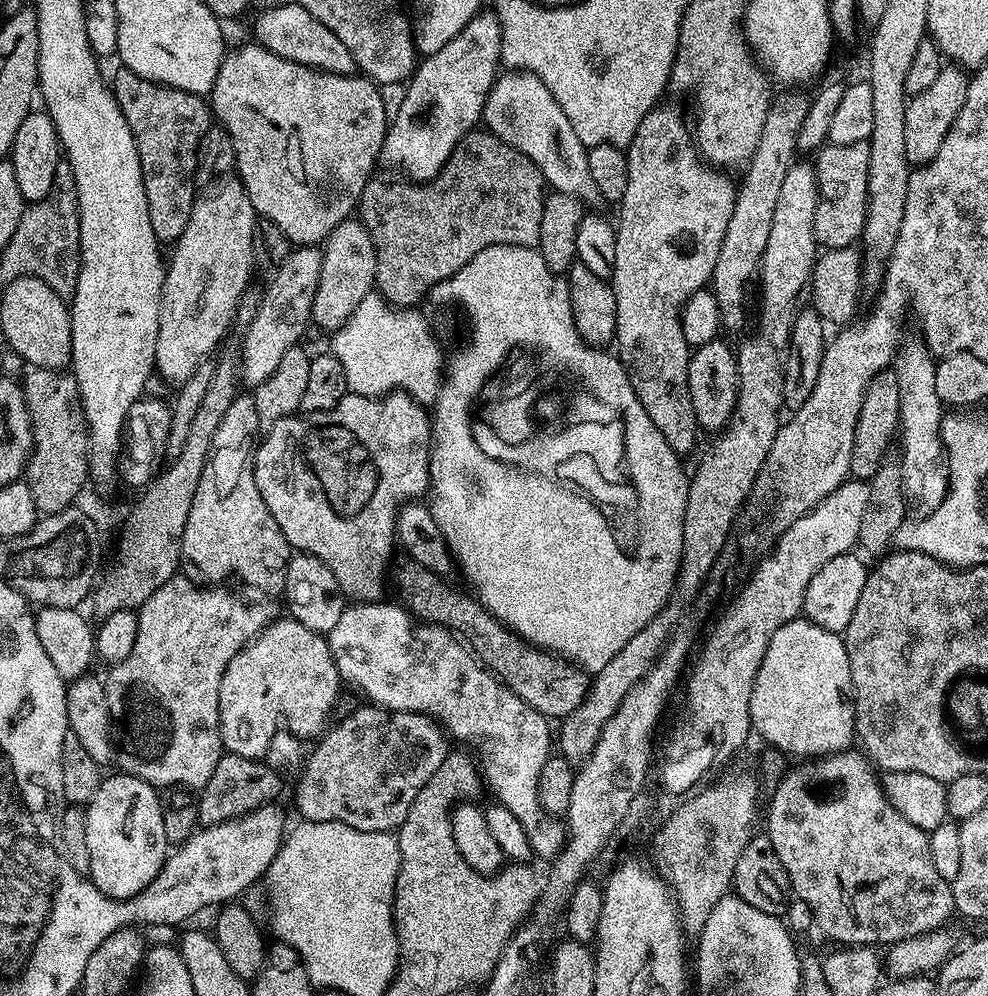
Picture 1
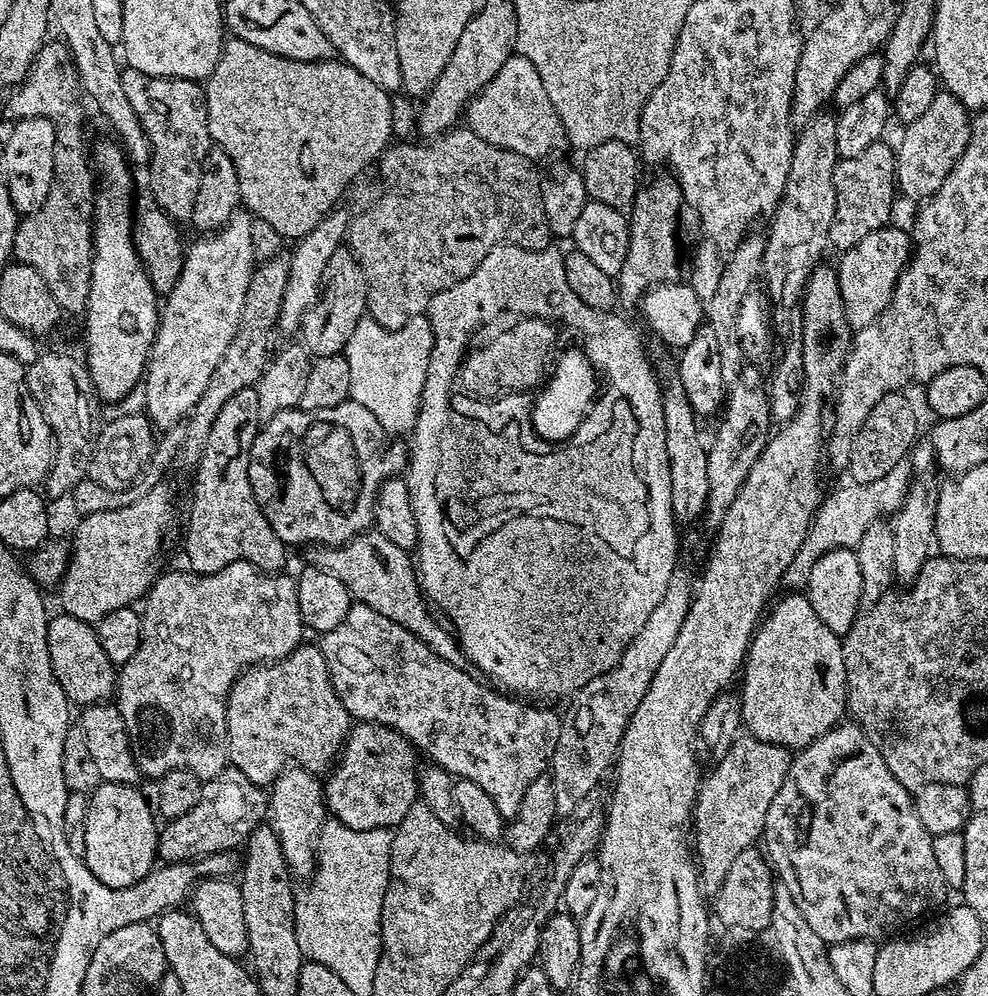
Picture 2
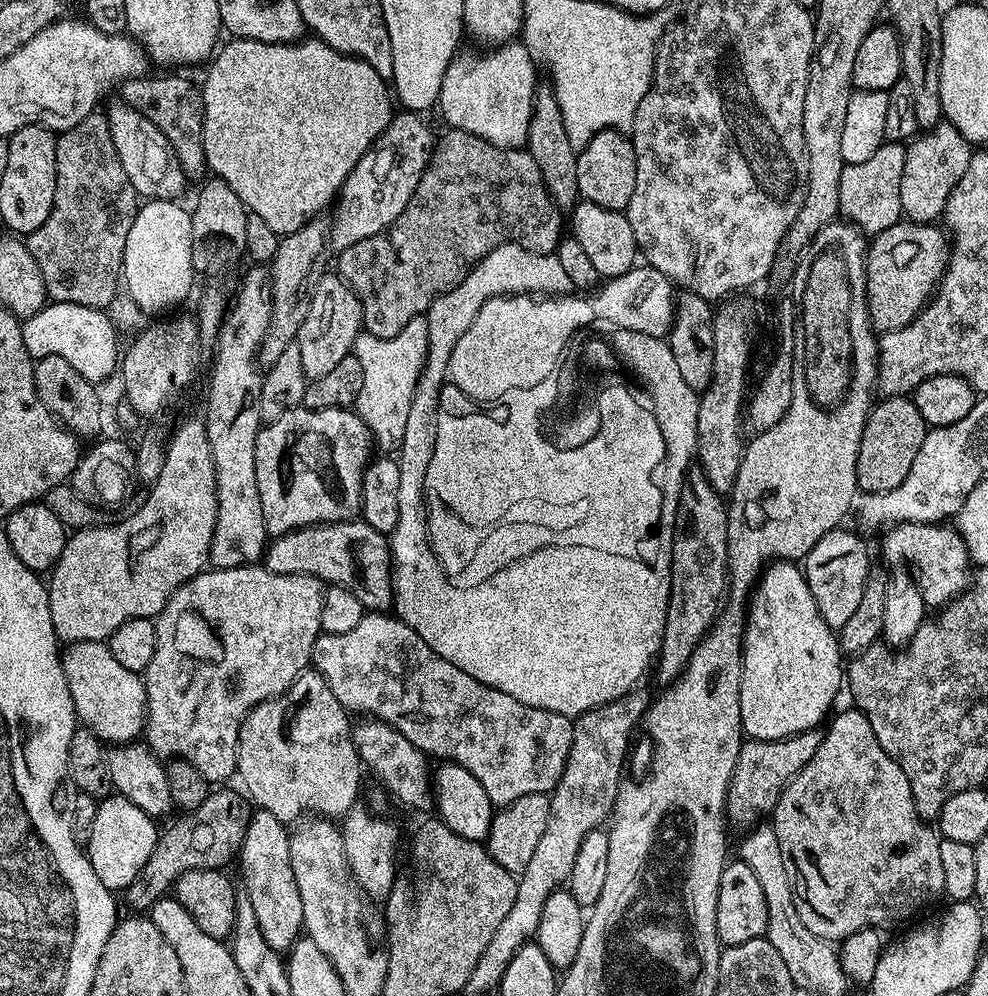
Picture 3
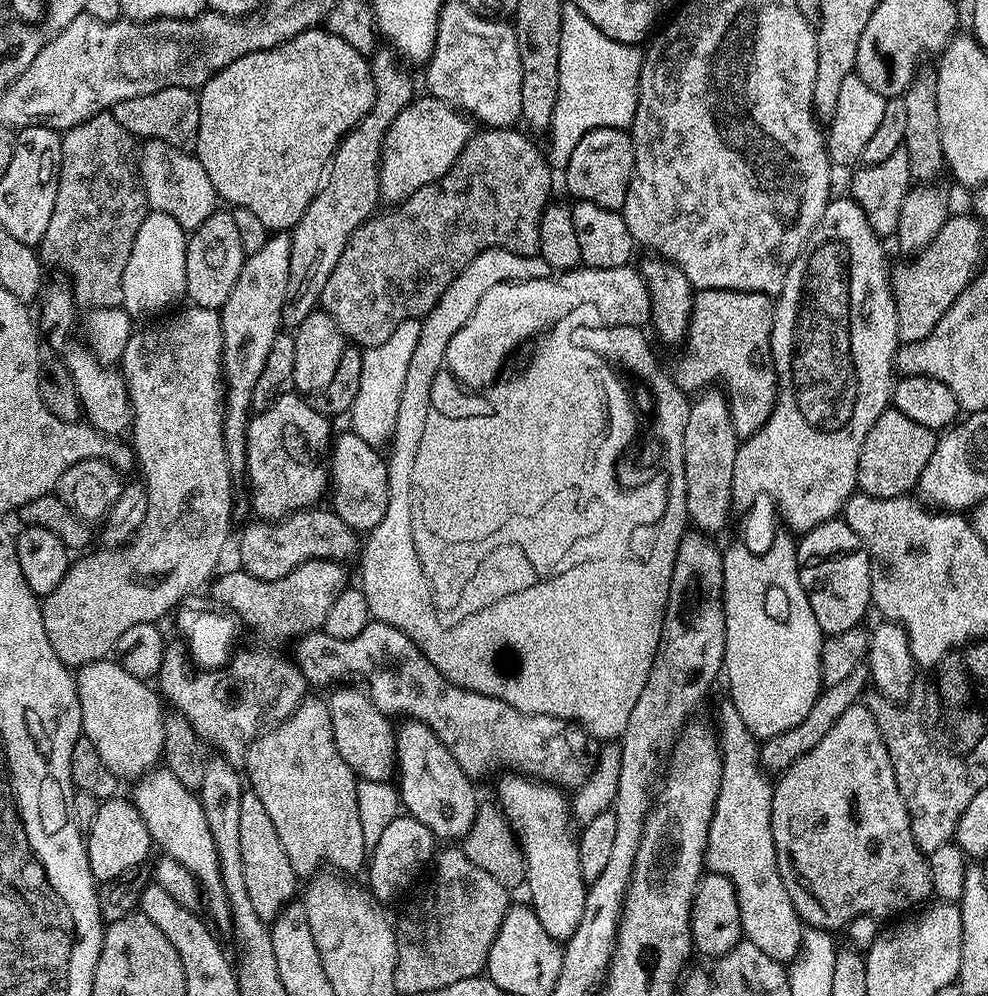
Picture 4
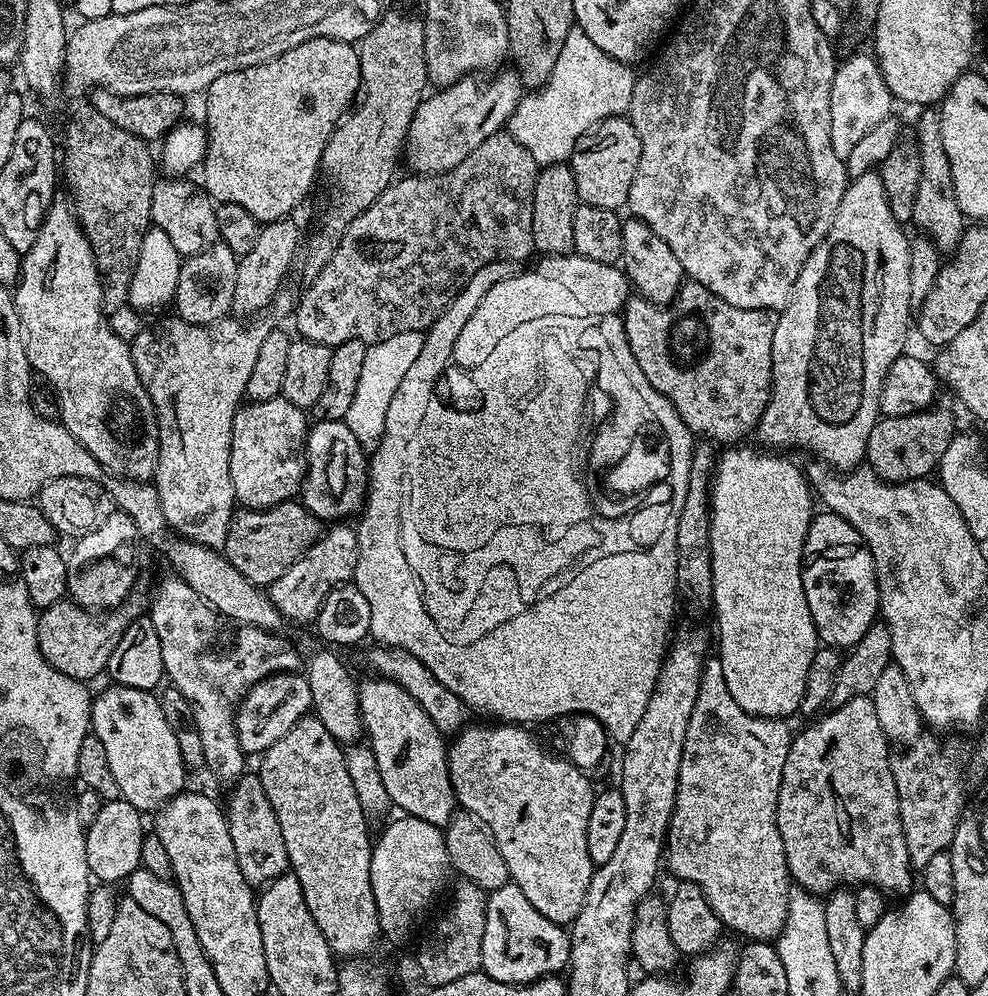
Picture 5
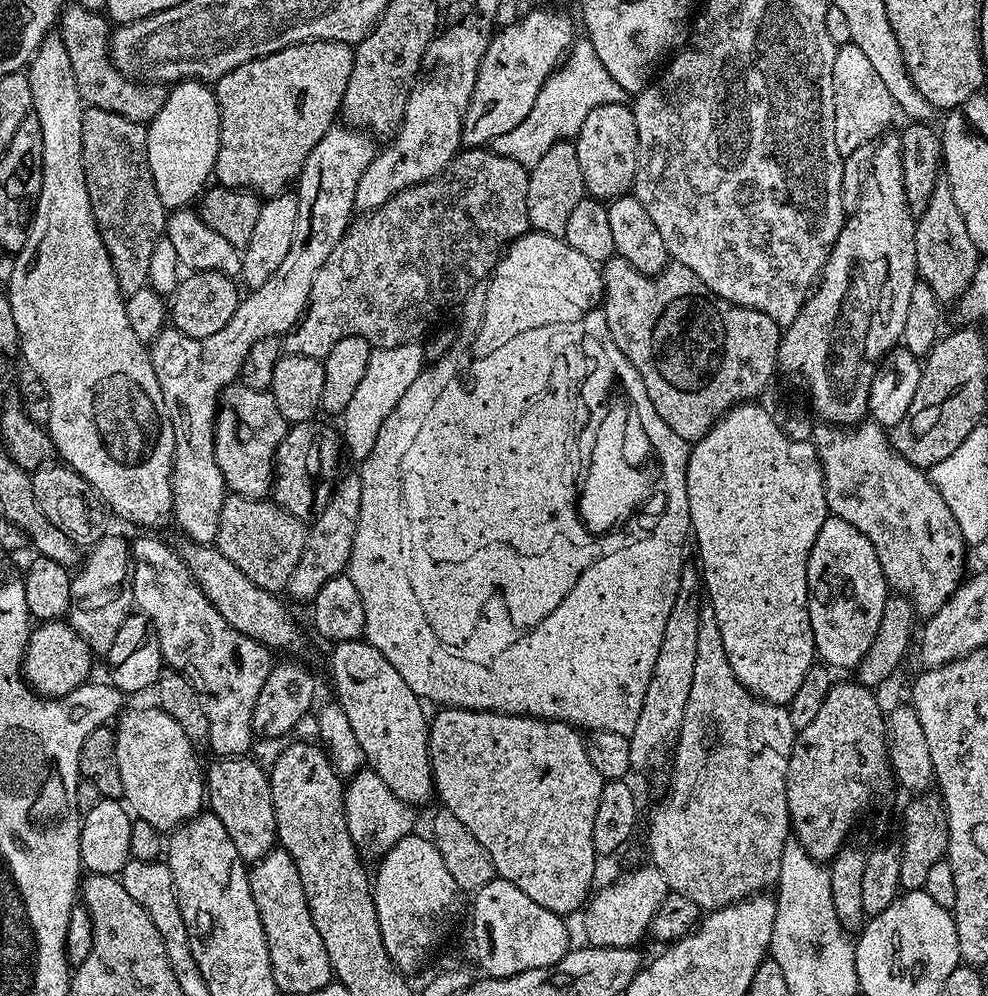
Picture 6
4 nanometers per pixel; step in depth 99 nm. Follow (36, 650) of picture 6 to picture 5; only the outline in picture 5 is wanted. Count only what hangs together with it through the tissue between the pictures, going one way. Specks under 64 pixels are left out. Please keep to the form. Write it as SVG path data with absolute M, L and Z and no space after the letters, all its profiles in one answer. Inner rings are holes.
M68 598L51 604L39 613L36 622L38 646L42 654L50 662L50 666L54 666L54 670L75 680L92 682L99 672L103 673L107 669L110 654L121 632L128 627L130 618L141 615L139 606L132 603L125 603L122 610L112 610L104 615L82 608Z

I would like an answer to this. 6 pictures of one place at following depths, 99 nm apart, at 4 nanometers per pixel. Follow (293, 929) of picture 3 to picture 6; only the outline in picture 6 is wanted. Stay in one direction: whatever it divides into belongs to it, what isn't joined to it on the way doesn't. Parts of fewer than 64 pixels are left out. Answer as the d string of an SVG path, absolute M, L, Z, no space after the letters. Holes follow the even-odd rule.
M225 756L211 761L213 764L206 768L206 804L216 815L218 822L226 826L226 834L234 842L240 857L246 862L261 860L266 853L277 847L276 815L272 805L272 791L268 781L269 773L255 759L243 756Z

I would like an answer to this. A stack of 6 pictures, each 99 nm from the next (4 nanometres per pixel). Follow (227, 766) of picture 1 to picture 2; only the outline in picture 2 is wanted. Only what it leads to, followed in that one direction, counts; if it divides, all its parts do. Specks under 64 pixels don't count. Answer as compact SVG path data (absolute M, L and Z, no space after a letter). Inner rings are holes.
M227 767L213 780L202 783L202 798L192 812L163 825L158 836L158 856L171 864L200 862L209 856L231 853L245 843L252 831L270 816L270 796L261 785L250 782L242 770ZM165 827L165 828L164 828Z

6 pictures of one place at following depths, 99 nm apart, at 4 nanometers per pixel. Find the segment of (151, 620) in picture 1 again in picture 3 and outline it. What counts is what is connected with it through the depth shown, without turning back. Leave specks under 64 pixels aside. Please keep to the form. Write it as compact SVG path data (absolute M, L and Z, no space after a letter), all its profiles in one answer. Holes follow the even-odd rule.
M245 566L242 568L212 568L199 572L193 580L187 580L182 587L176 589L175 594L168 599L166 606L155 617L156 645L154 658L150 658L150 666L142 674L144 693L148 703L148 711L144 717L143 739L154 755L161 758L179 758L190 762L208 779L209 785L220 786L223 780L237 775L236 755L240 741L240 726L250 709L261 704L263 700L270 700L284 695L288 687L300 677L300 673L309 667L312 659L312 647L316 637L321 635L320 615L324 605L326 588L315 576L299 576L298 574L274 574L267 566Z

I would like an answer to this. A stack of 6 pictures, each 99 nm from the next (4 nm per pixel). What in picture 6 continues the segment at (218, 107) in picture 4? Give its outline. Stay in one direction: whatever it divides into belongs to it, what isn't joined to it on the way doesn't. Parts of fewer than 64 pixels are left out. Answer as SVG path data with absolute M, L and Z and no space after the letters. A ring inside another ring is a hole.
M307 40L304 44L259 56L215 81L214 91L220 107L220 145L215 179L223 187L242 188L264 198L285 191L299 177L310 150L314 150L333 127L335 120L332 119L340 112L346 82L350 82L353 51L353 45L337 40Z

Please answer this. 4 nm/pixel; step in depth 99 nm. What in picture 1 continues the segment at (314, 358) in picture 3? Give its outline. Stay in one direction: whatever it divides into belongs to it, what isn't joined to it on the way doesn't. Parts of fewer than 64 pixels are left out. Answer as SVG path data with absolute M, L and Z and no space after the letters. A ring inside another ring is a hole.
M358 218L343 220L334 226L322 245L324 257L318 282L318 294L314 298L311 323L325 334L340 331L358 310L362 298L373 295L376 288L376 251L370 230Z

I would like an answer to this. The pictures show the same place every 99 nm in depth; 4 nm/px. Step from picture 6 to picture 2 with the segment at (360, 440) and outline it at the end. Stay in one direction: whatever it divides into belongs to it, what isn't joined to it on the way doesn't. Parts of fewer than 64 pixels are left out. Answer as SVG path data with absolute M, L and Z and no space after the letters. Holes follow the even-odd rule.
M427 315L410 318L406 326L398 330L386 330L378 326L371 318L365 318L354 326L354 334L350 334L350 342L346 342L343 355L350 362L350 398L358 402L358 406L366 406L378 422L382 422L384 431L393 437L400 438L403 432L411 433L418 418L422 386L426 386L426 366L430 366L430 350L434 342L432 327Z

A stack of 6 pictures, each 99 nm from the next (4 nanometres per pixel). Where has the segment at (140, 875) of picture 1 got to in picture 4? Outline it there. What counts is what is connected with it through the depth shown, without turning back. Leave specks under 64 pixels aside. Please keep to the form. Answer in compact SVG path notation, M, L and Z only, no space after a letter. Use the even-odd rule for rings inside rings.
M113 798L105 800L100 805L97 817L94 820L93 828L86 835L86 847L88 849L88 865L93 877L100 882L116 882L123 872L136 868L148 856L148 851L153 851L152 836L146 830L146 822L142 822L142 814L132 805L131 799Z

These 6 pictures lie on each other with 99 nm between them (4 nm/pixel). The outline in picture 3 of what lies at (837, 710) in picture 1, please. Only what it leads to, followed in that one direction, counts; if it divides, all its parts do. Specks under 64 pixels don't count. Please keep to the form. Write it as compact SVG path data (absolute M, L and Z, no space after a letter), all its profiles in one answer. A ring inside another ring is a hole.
M786 560L769 563L746 604L740 653L741 729L753 740L781 740L805 732L825 723L839 692L842 653L837 633L818 614L803 571Z

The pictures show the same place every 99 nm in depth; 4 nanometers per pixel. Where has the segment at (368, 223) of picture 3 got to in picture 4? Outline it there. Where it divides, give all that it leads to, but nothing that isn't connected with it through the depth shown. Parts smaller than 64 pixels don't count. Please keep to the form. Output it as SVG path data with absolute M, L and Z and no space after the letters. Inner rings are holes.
M427 94L421 95L422 98L413 99L412 103L407 104L394 118L390 130L384 135L382 150L380 151L380 194L385 201L389 200L389 205L396 206L401 202L409 200L412 195L422 186L442 178L450 166L462 154L462 150L468 145L468 140L474 134L474 124L465 113L455 109L445 100L436 100Z

